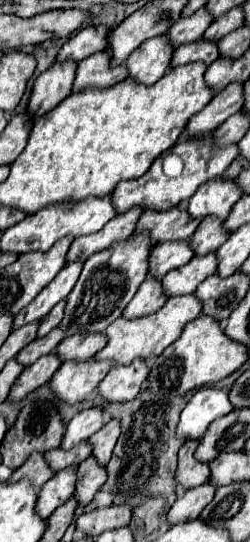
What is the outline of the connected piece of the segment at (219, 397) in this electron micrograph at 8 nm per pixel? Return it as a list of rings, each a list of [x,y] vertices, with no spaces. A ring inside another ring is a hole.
[[[205,385],[185,405],[177,425],[177,435],[185,439],[201,439],[207,427],[229,411],[233,411],[233,405],[229,403],[227,389]]]

